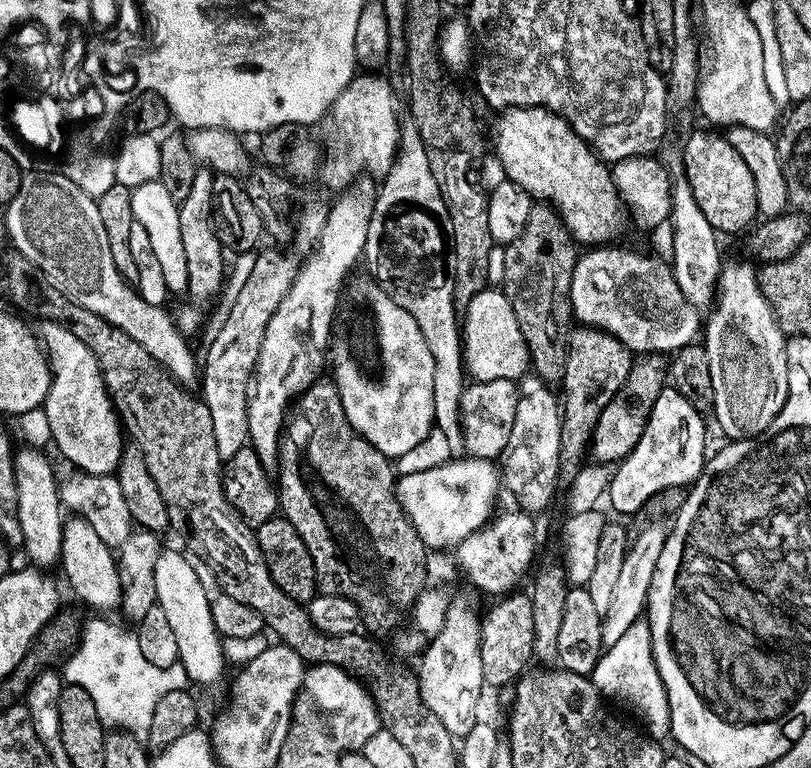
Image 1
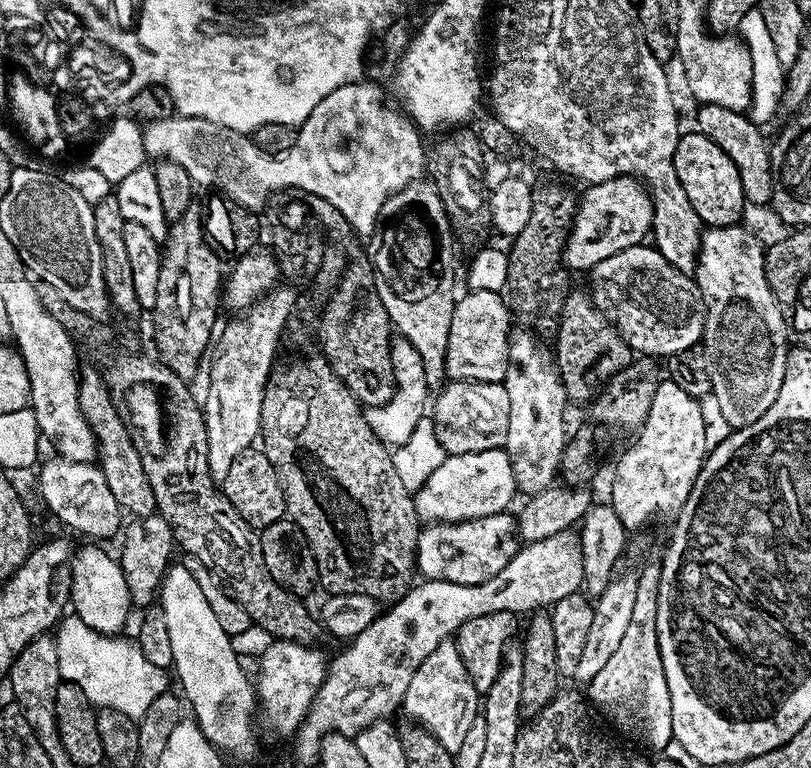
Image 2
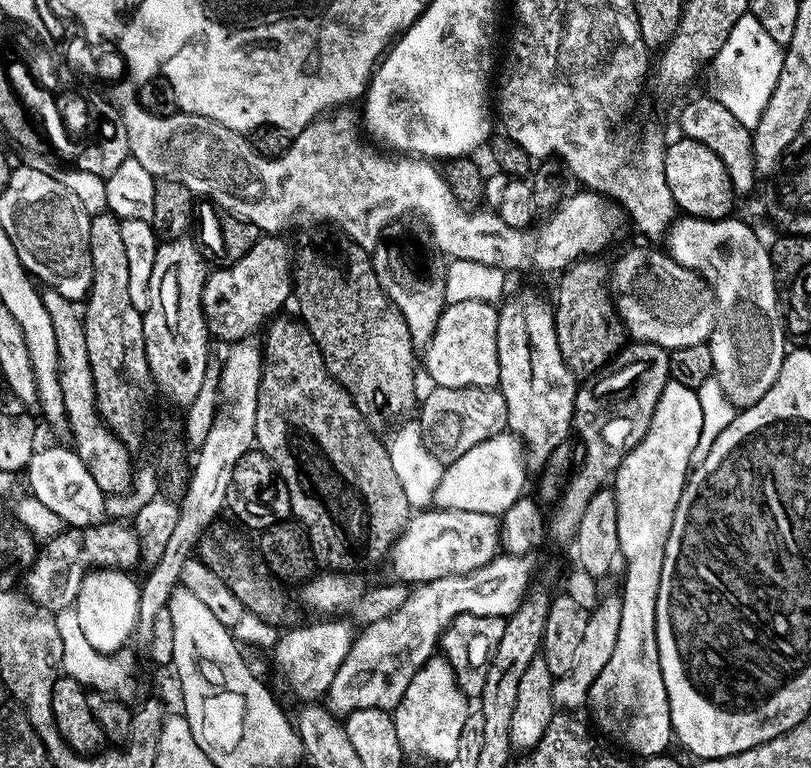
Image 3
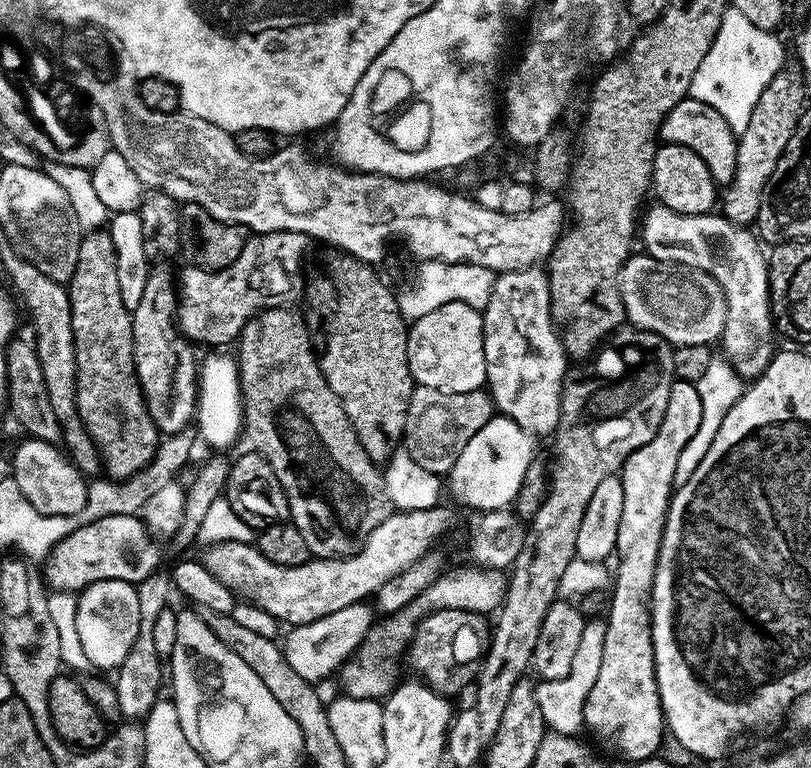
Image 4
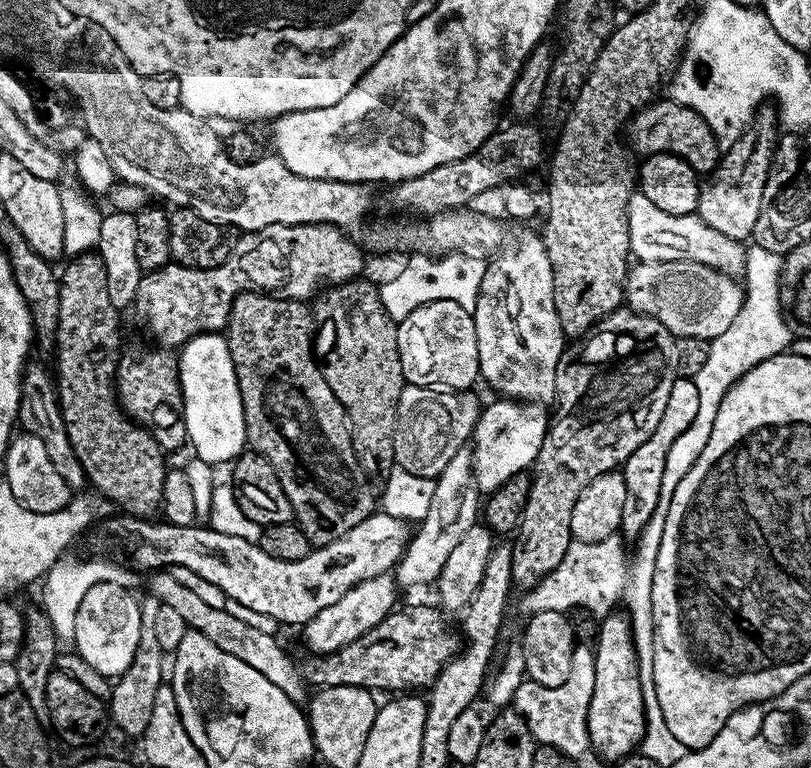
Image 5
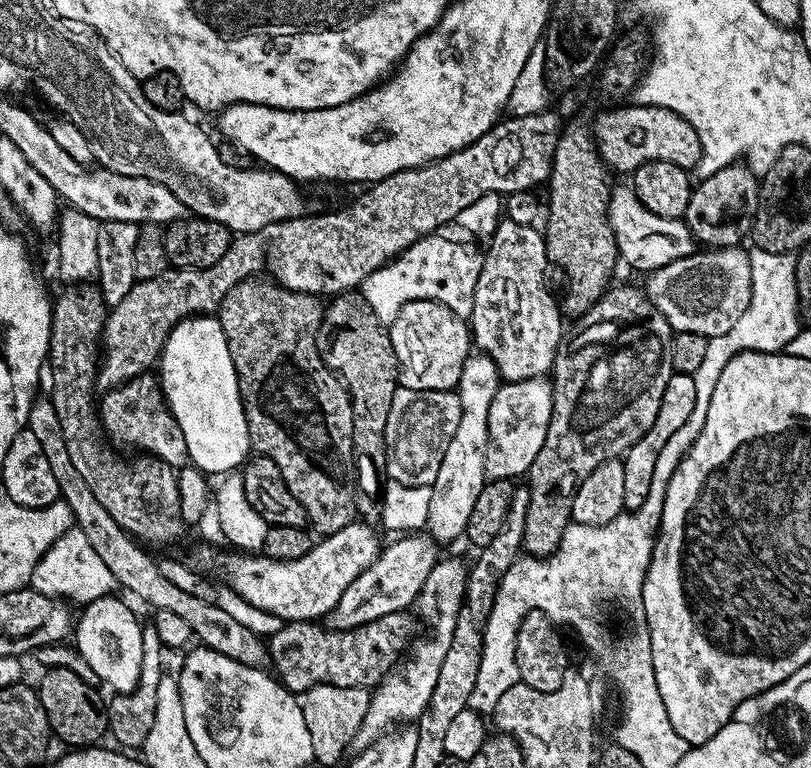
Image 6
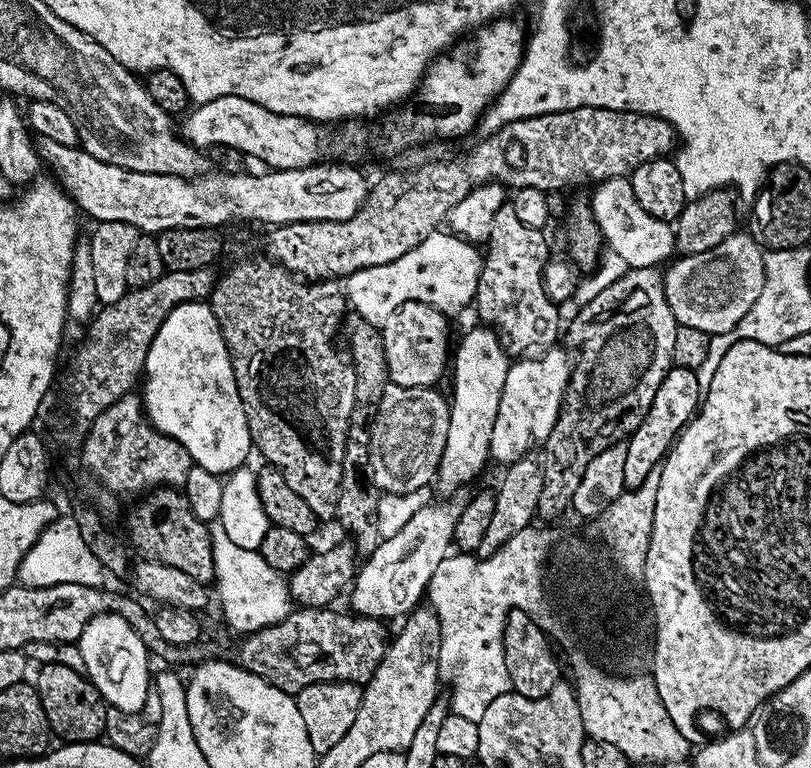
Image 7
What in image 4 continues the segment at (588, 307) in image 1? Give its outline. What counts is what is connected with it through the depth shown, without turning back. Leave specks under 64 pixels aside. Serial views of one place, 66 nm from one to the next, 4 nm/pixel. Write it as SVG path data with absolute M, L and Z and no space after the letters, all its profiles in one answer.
M633 254L620 271L620 293L627 323L661 336L673 346L715 345L723 337L728 307L722 286L703 268L669 264L647 254Z

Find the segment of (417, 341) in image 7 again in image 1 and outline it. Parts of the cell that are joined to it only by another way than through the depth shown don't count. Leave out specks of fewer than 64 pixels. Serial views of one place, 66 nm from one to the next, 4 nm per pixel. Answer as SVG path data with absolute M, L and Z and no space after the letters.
M486 286L463 309L462 355L467 375L476 382L498 378L519 381L529 371L527 344L514 318L514 310L502 291Z

